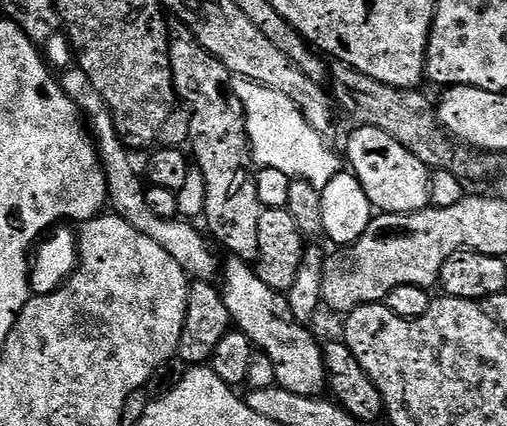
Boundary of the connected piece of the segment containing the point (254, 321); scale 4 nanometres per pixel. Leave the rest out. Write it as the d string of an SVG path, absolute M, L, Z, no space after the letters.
M230 256L227 261L220 272L221 279L226 279L226 285L221 285L220 291L228 306L233 327L243 332L257 351L272 358L280 388L296 395L321 397L328 388L322 357L323 345L314 341L307 325L296 323L285 295L264 286L257 271L247 261L238 256Z

